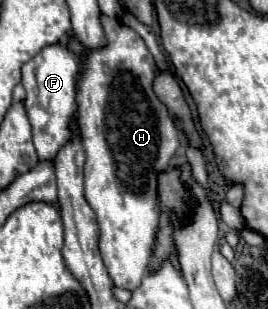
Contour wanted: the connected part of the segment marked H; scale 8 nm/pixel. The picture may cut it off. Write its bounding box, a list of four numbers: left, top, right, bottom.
[78,16,180,290]

